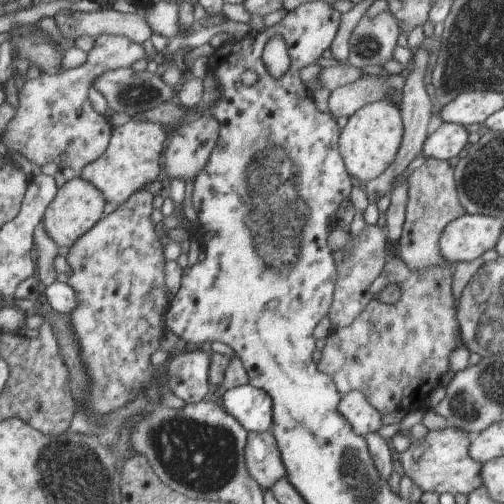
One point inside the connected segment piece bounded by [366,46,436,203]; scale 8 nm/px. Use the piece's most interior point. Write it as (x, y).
(418, 112)

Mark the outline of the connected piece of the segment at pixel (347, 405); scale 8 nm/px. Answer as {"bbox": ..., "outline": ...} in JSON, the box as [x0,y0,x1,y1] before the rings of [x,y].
{"bbox":[339,391,380,434],"outline":[[[363,391],[342,395],[342,402],[339,405],[340,414],[344,415],[356,432],[366,434],[377,432],[380,428],[380,414],[371,405],[370,400]]]}

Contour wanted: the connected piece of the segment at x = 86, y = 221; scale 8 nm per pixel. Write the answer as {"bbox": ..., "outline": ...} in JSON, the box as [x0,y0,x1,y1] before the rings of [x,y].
{"bbox":[43,177,104,248],"outline":[[[74,177],[58,189],[56,198],[48,205],[43,216],[44,228],[59,247],[70,248],[102,218],[104,206],[104,196],[99,187],[87,179]]]}

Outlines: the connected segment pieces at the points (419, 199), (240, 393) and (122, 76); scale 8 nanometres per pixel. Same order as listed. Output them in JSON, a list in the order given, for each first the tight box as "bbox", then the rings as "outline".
[{"bbox":[399,158,466,270],"outline":[[[426,158],[426,161],[408,177],[408,204],[406,206],[406,214],[404,226],[399,242],[400,258],[412,270],[430,270],[432,266],[448,266],[453,268],[452,262],[448,262],[444,258],[439,248],[439,242],[443,238],[444,229],[466,214],[466,208],[459,201],[457,172],[452,168],[448,161],[436,158]]]},{"bbox":[222,382,273,432],"outline":[[[249,382],[227,390],[222,398],[224,412],[233,416],[244,430],[266,432],[273,425],[273,400]]]},{"bbox":[92,67,176,119],"outline":[[[131,67],[118,70],[110,70],[102,76],[98,76],[92,83],[94,89],[98,91],[110,106],[113,112],[126,114],[134,119],[142,112],[148,112],[162,103],[173,99],[176,96],[176,90],[162,82],[160,75],[151,67],[145,71],[135,72]]]}]

